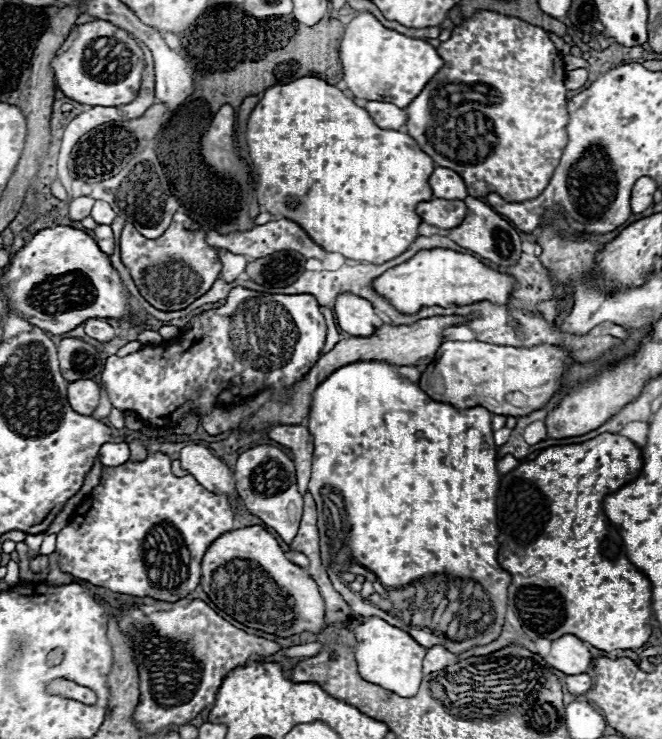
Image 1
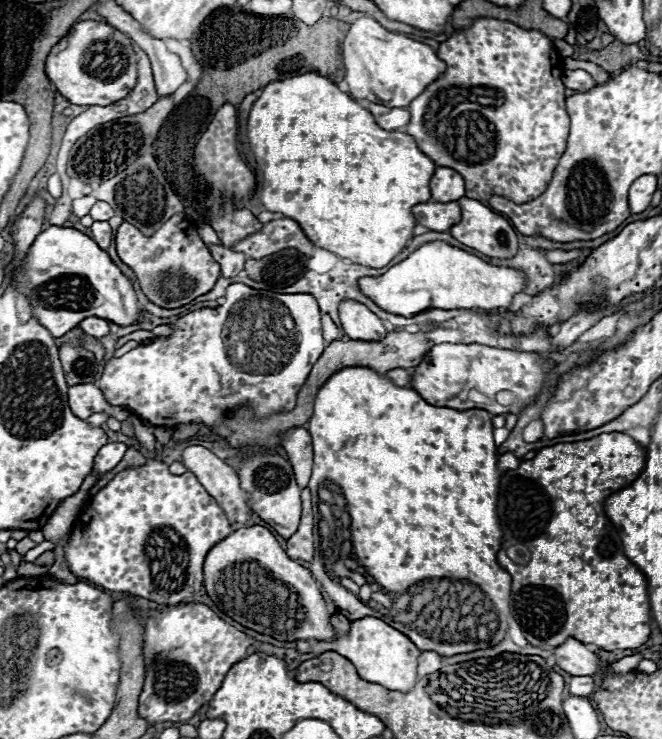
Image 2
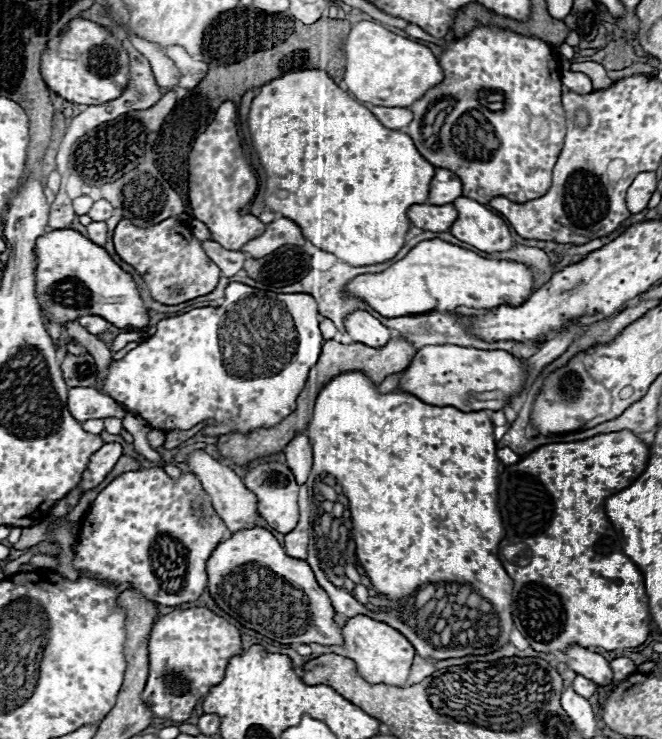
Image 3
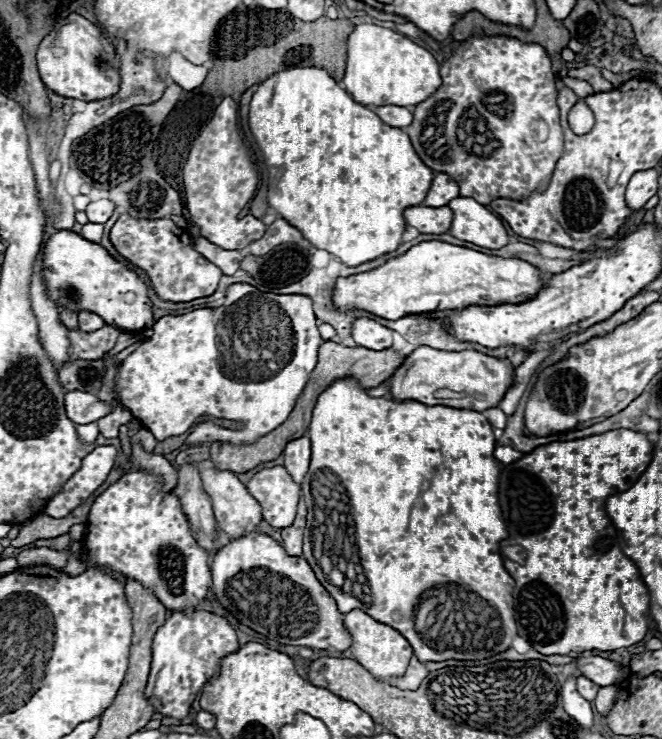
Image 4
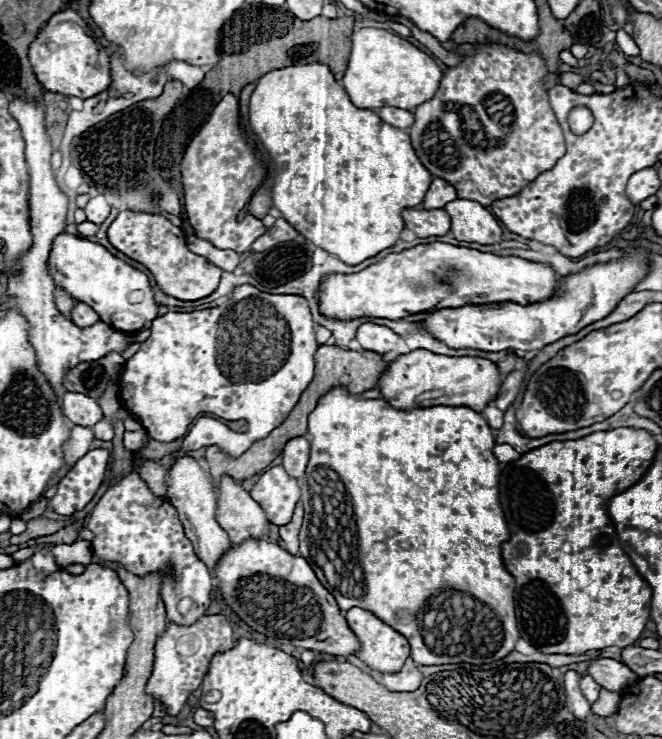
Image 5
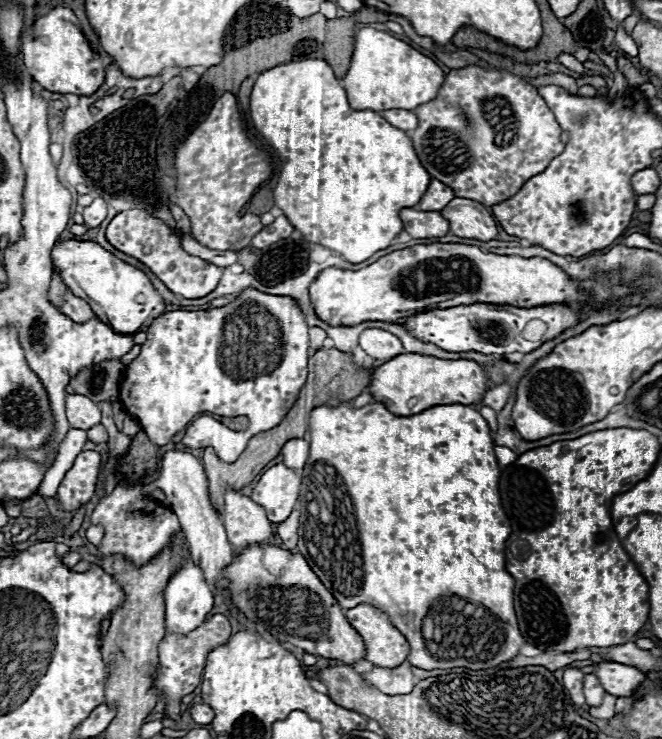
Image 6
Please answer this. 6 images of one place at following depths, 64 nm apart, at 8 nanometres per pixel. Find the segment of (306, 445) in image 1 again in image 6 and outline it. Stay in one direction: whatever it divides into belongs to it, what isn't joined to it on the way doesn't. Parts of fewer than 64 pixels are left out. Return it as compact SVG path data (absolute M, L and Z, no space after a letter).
M292 438L284 444L282 448L282 456L284 456L284 464L292 470L302 470L306 460L308 460L308 450L310 444L304 438Z

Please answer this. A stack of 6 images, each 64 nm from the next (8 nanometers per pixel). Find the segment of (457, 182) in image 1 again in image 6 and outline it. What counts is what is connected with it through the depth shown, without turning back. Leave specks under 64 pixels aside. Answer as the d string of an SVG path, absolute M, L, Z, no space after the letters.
M432 180L426 194L422 196L418 208L420 210L442 210L454 198L454 190L440 180Z

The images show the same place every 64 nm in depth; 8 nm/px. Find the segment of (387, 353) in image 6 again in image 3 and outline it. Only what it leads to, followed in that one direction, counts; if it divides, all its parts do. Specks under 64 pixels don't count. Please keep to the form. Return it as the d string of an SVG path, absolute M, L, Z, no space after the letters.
M366 310L350 312L344 320L344 326L346 326L346 332L352 336L354 342L368 344L372 348L384 346L390 340L390 330L384 324L380 324Z

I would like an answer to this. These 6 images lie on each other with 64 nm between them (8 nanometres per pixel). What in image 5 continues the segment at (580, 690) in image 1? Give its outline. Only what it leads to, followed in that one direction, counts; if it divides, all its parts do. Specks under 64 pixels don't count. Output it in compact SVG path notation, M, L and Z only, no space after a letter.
M582 676L582 678L580 678L580 690L582 690L582 694L586 696L586 700L588 700L590 704L594 704L594 702L598 700L600 686L598 686L590 676Z

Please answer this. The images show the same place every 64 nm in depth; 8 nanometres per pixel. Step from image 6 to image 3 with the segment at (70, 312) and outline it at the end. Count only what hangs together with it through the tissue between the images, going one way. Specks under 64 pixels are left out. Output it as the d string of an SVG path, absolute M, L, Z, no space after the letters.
M82 316L78 322L80 322L90 334L94 334L94 336L106 332L106 328L108 328L108 322L106 322L104 318L100 318L100 316Z

